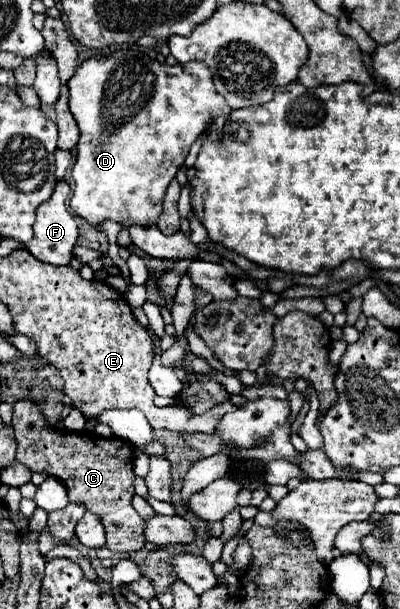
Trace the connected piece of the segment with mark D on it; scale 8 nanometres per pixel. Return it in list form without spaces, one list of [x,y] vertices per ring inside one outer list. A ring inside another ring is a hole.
[[[92,56],[82,62],[68,82],[70,88],[70,112],[80,128],[80,140],[76,146],[76,164],[72,168],[74,196],[70,206],[74,214],[82,216],[90,224],[98,224],[104,218],[116,220],[124,226],[132,224],[156,224],[162,212],[164,192],[176,170],[184,164],[190,146],[204,132],[206,122],[224,124],[232,108],[214,90],[212,74],[202,62],[190,64],[160,64],[158,60],[140,58],[136,62],[118,62],[110,56]]]

